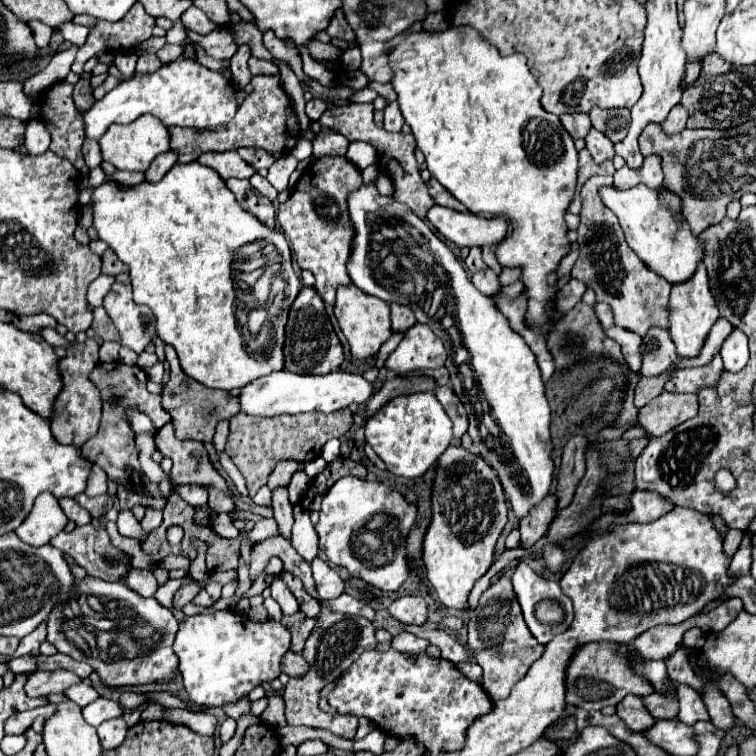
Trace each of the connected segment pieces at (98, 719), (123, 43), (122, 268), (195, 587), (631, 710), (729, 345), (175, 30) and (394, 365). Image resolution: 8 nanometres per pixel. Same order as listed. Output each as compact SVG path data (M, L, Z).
M97 698L95 702L83 708L83 716L91 726L99 726L101 722L117 718L121 714L123 714L121 706L115 700L107 700L107 698Z
M139 2L117 24L99 20L99 24L91 30L87 42L79 48L73 62L73 72L83 74L83 64L103 48L131 50L139 46L141 42L145 42L147 36L151 36L151 28L155 25L155 18L147 14Z
M111 248L103 252L103 272L105 274L111 274L111 276L117 276L121 272L127 272L127 266L115 256L115 252Z
M185 582L181 584L181 588L177 590L175 598L173 598L173 606L177 610L181 610L185 604L189 604L197 594L201 592L201 584L199 582Z
M633 694L625 696L625 700L617 706L617 716L621 716L633 732L645 732L655 724L655 718L643 706L643 700Z
M733 330L733 334L723 342L721 358L727 372L739 372L745 368L749 360L749 348L747 348L747 336L739 330Z
M177 20L177 22L175 22L175 26L167 32L167 36L165 36L165 38L167 38L167 42L169 42L169 44L181 44L185 36L187 36L187 34L185 34L185 26Z
M415 324L403 334L397 350L387 358L385 368L391 372L411 372L425 368L441 368L447 360L447 352L443 342L425 326Z

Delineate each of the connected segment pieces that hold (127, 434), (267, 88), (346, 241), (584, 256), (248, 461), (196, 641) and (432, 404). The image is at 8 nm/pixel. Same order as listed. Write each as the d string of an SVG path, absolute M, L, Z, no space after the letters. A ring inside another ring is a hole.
M99 362L95 366L95 370L91 372L91 382L101 390L101 398L103 398L103 418L101 418L101 426L97 436L93 436L91 440L87 440L81 446L81 456L87 456L87 460L99 464L107 476L111 480L117 482L117 496L119 508L133 508L135 504L141 504L145 508L155 508L155 510L163 510L167 504L167 498L161 496L161 490L157 492L157 486L153 486L149 482L149 478L143 474L141 466L139 466L139 458L137 458L137 448L135 448L135 434L127 422L127 406L137 406L141 412L145 412L155 430L161 430L171 416L161 408L161 394L151 394L147 392L145 384L147 384L147 374L145 370L141 370L139 366L125 366L125 364L103 364Z
M253 76L251 78L253 92L245 98L245 102L239 106L237 116L233 118L233 126L221 130L193 130L193 128L169 128L171 134L171 150L177 154L177 164L189 164L195 162L205 152L225 152L225 150L237 150L237 148L265 148L273 152L275 158L281 158L293 150L297 144L299 124L293 114L291 102L281 86L279 76Z
M345 156L315 158L303 172L291 198L279 206L277 220L293 246L297 264L303 270L311 270L317 278L315 290L327 304L335 304L337 286L351 284L347 274L347 258L351 254L353 226L347 212L347 196L361 184L361 170Z
M593 176L585 182L581 190L583 210L581 224L577 228L579 236L579 260L575 262L571 276L583 280L589 288L597 292L597 302L607 302L613 308L615 324L631 330L639 336L647 336L649 328L669 328L669 292L671 284L651 272L629 248L621 232L617 216L601 204L599 188L613 184L611 176Z
M349 408L323 414L323 412L305 412L305 414L283 414L273 418L259 418L259 416L247 416L237 414L231 420L231 432L227 438L225 452L231 456L239 472L247 480L249 494L255 496L261 486L267 484L269 472L273 472L273 466L281 460L295 460L295 462L309 462L319 458L321 448L327 440L343 436L351 424L353 416Z
M207 608L195 616L185 616L175 638L179 672L189 700L197 706L235 704L263 682L273 682L281 674L281 660L291 646L289 630L275 620L253 622L235 610Z
M419 392L409 396L397 396L385 404L367 424L365 436L367 444L377 452L377 456L387 464L387 470L395 476L419 478L431 466L437 464L439 456L453 442L453 424L445 414L443 406L433 392Z

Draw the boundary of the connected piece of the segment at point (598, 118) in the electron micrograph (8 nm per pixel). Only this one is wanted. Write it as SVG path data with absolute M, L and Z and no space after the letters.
M593 108L589 112L593 128L603 132L611 142L621 142L629 130L629 110L627 108Z

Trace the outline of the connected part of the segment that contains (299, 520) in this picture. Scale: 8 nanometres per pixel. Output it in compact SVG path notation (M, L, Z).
M295 506L295 524L293 524L293 548L307 560L313 562L313 558L319 552L319 540L315 526L309 520L309 512L303 506Z

